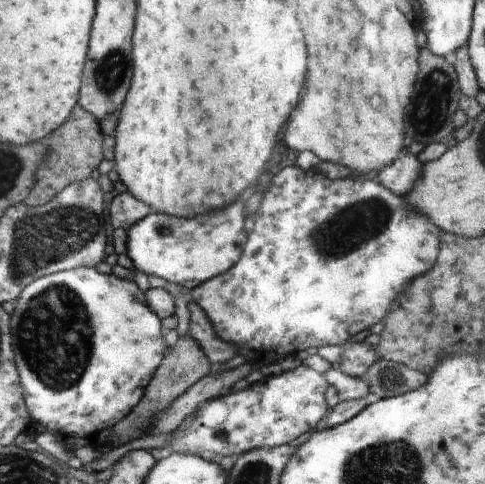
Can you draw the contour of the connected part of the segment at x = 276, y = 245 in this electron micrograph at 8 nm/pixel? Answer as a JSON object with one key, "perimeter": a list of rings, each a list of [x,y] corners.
{"perimeter":[[[296,166],[284,168],[274,176],[274,180],[272,180],[272,184],[270,184],[270,188],[268,188],[268,192],[266,192],[266,196],[264,196],[264,200],[262,200],[262,204],[255,216],[254,228],[247,236],[242,256],[240,256],[238,262],[228,272],[199,284],[192,289],[191,293],[192,300],[202,308],[210,319],[210,324],[212,324],[216,336],[237,346],[237,354],[244,356],[246,362],[250,362],[257,368],[278,363],[285,357],[297,354],[302,350],[308,350],[308,348],[320,348],[320,346],[326,345],[343,346],[354,334],[358,334],[358,332],[370,328],[373,324],[381,322],[388,314],[394,300],[398,298],[398,294],[404,290],[406,284],[414,277],[430,271],[436,264],[439,252],[438,244],[440,244],[440,237],[442,236],[442,231],[436,228],[426,216],[408,210],[408,204],[406,204],[406,200],[402,198],[402,195],[396,196],[394,192],[384,188],[383,184],[378,184],[374,180],[364,180],[364,178],[328,180],[322,174],[316,176],[314,170],[304,172],[304,170],[296,168]]]}

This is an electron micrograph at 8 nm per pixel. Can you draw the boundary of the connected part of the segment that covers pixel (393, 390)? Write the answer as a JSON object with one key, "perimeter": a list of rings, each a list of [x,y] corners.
{"perimeter":[[[378,358],[364,377],[369,384],[370,393],[379,399],[388,399],[411,390],[418,390],[428,382],[426,376],[405,364]]]}

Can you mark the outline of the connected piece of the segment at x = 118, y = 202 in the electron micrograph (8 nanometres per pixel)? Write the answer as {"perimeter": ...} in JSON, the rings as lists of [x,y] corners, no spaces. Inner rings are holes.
{"perimeter":[[[130,192],[116,193],[110,204],[110,220],[112,229],[128,230],[136,222],[140,222],[150,214],[150,208],[134,198]]]}

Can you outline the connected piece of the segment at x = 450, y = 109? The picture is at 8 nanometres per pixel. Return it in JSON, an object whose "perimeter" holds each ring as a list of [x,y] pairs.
{"perimeter":[[[422,48],[420,50],[420,72],[416,76],[414,92],[410,96],[408,126],[404,128],[404,134],[412,138],[414,142],[424,145],[441,143],[455,129],[452,116],[459,109],[460,96],[455,68],[442,56],[436,56],[430,50]]]}

